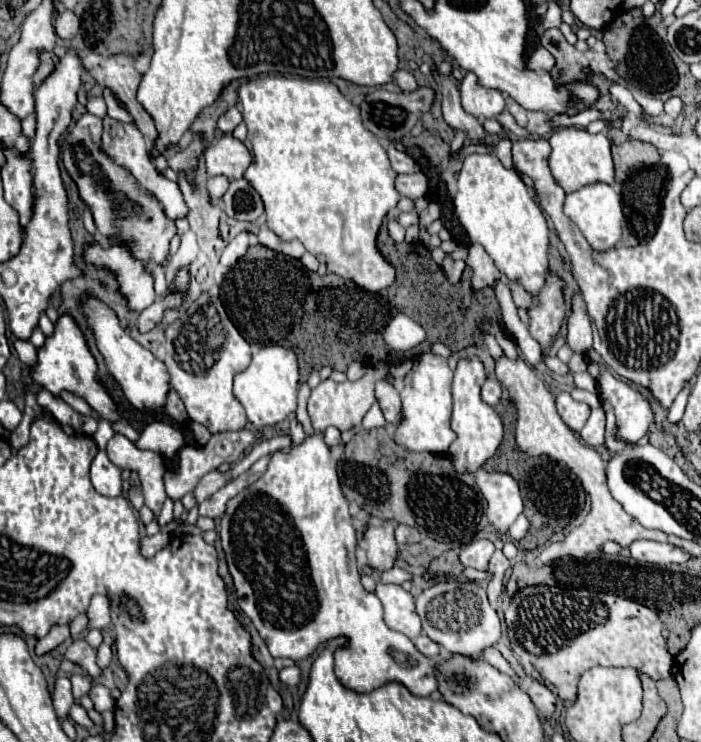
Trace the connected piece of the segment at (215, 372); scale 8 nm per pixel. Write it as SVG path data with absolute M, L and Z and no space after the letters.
M222 318L222 332L224 332L224 342L222 342L212 366L196 364L194 370L188 368L182 360L182 354L176 350L174 340L166 342L166 358L164 358L164 364L170 372L170 386L172 386L172 390L178 392L180 400L186 406L188 416L194 422L204 424L210 432L242 430L248 422L242 404L232 394L232 378L234 378L236 370L244 370L250 364L250 344L242 338L242 334L236 330L236 326L228 318Z

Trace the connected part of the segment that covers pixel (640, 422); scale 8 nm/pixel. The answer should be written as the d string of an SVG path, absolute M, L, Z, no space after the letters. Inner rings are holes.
M604 364L600 366L598 390L604 412L616 414L616 438L626 444L636 444L654 422L654 412L650 402L642 396L640 390L628 386L624 380L614 378Z

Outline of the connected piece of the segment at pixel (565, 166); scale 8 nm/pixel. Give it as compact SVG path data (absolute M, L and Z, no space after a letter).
M558 128L550 136L550 146L552 146L552 154L548 158L548 166L554 176L554 182L566 194L576 192L588 184L596 184L596 182L614 186L610 140L604 134L588 134L586 130L578 130L578 128Z

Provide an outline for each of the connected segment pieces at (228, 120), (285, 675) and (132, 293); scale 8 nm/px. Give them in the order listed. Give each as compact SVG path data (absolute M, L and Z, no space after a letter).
M236 104L218 118L218 130L222 130L224 134L232 134L234 126L238 126L240 122L242 122L242 112L240 112L240 106Z
M298 666L280 670L280 682L286 684L286 686L296 686L300 682L300 670L298 670Z
M98 242L90 244L84 252L84 260L114 270L118 274L118 282L122 294L128 298L132 310L142 312L152 306L156 300L154 294L154 278L146 272L144 264L130 258L130 252L124 246L100 246Z

